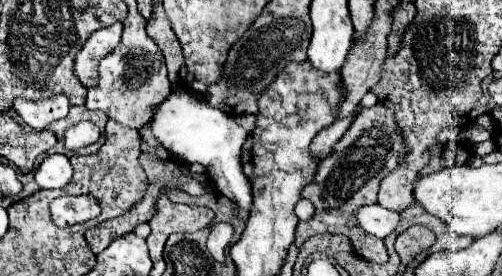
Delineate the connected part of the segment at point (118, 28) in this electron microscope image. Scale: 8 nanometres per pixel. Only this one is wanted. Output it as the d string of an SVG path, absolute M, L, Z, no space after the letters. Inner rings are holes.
M114 23L96 31L80 49L74 61L74 75L80 79L84 87L94 87L98 83L98 63L104 55L108 55L118 43L122 35L122 23Z

